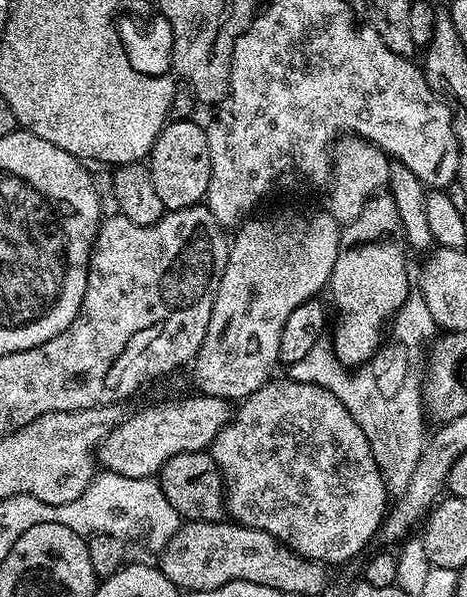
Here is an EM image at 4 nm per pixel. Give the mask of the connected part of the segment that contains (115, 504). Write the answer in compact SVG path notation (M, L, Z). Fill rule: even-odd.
M100 470L94 479L99 482L97 503L105 513L105 533L124 541L143 539L147 535L148 545L153 552L159 553L168 541L168 536L178 530L181 517L173 509L173 505L169 505L167 494L159 488L158 482L154 478L121 477L105 470Z

